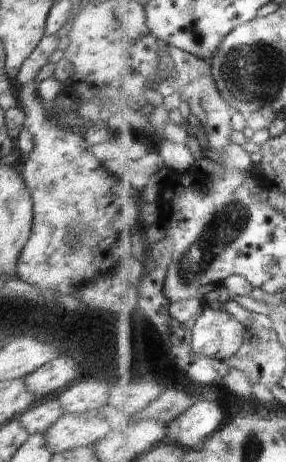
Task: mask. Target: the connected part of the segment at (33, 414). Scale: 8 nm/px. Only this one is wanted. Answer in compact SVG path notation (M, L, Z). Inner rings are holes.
M57 399L44 400L42 404L26 410L16 419L20 422L20 426L32 435L36 432L46 433L46 430L64 414L62 404Z

